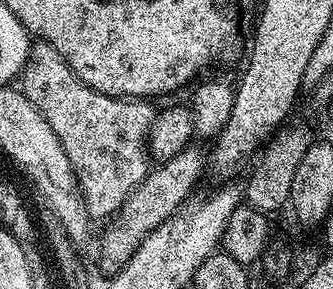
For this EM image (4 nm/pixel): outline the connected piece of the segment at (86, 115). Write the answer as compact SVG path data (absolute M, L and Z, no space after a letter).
M35 40L30 58L20 74L20 88L56 131L60 147L74 168L78 190L92 219L110 219L152 169L148 148L150 125L156 116L146 99L109 97L88 87L68 67L68 63L47 41Z

